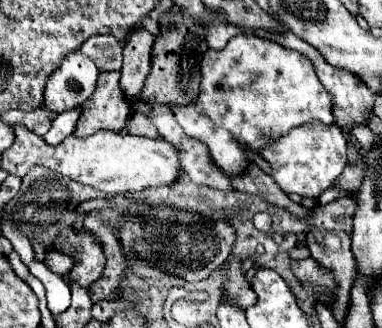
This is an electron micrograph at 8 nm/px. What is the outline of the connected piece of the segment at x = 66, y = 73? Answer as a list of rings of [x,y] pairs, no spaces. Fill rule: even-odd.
[[[79,50],[69,54],[61,68],[49,78],[45,88],[45,108],[55,114],[81,108],[83,102],[93,94],[97,76],[99,70],[93,60],[83,56]]]

